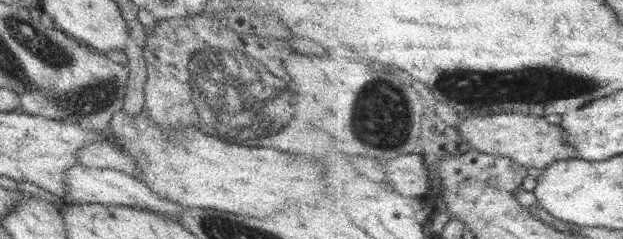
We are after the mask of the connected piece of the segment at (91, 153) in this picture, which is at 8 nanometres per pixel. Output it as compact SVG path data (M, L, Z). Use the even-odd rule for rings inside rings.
M97 141L93 144L79 146L79 150L75 152L75 157L77 157L77 162L83 166L101 169L111 168L132 177L139 176L139 169L133 161L133 157L117 146L113 146L112 142Z

